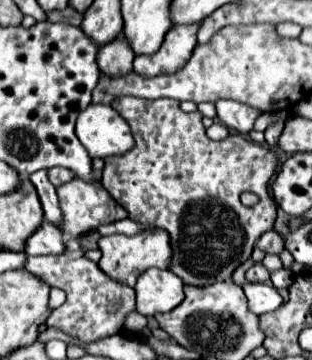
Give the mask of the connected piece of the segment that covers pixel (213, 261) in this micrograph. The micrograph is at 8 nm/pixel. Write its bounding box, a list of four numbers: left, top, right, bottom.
[101,97,277,285]

